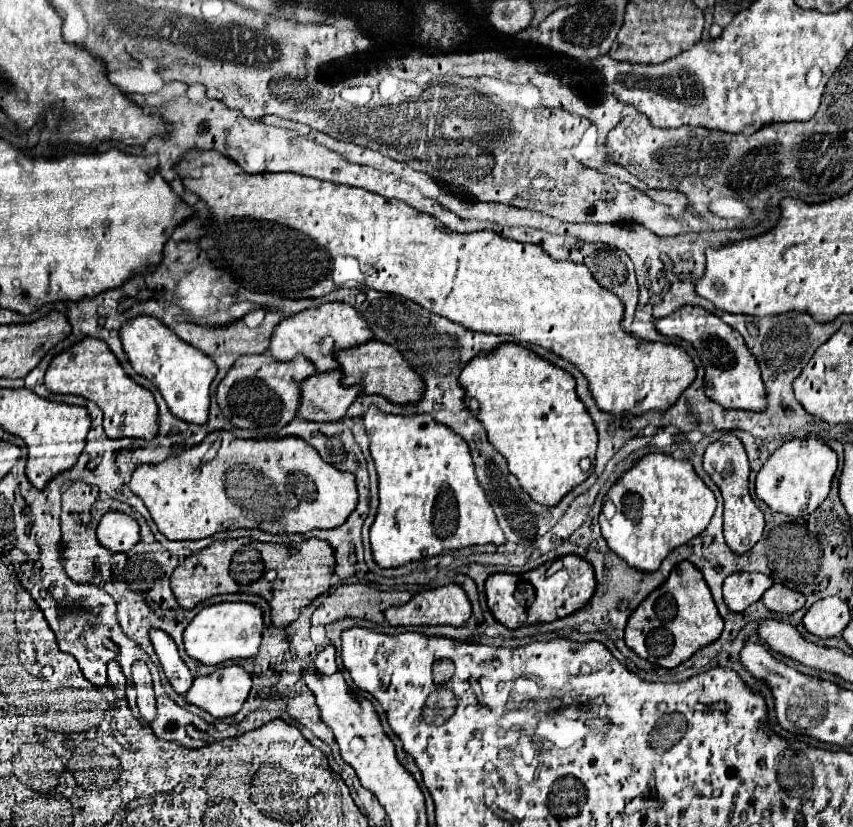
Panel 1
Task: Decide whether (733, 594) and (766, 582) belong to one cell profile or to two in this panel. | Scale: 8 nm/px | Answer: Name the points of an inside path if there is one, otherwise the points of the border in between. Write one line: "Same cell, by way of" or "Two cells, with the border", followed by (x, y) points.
Same cell, by way of (745, 592)

